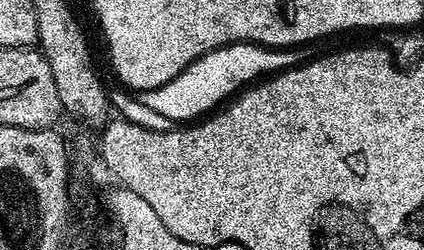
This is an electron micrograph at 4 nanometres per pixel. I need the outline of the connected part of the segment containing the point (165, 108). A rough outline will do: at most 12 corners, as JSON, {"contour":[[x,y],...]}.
{"contour":[[232,43],[136,98],[190,122],[263,76],[301,65],[296,48]]}

